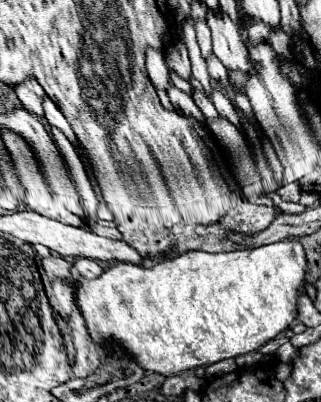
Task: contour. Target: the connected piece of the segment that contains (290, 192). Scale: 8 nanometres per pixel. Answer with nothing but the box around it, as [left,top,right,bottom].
[278,184,300,202]

